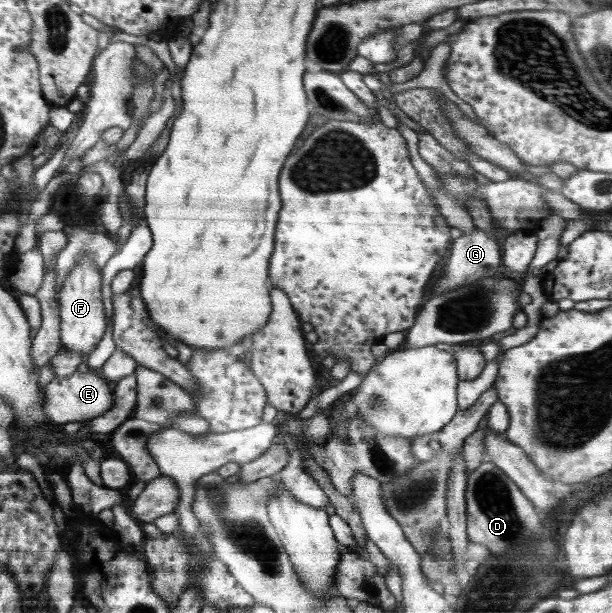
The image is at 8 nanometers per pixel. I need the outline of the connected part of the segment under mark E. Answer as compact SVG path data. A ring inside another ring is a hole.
M89 369L82 373L76 370L66 378L55 378L45 386L45 402L43 410L52 424L66 424L74 421L93 418L105 412L113 402L113 387L101 373Z

